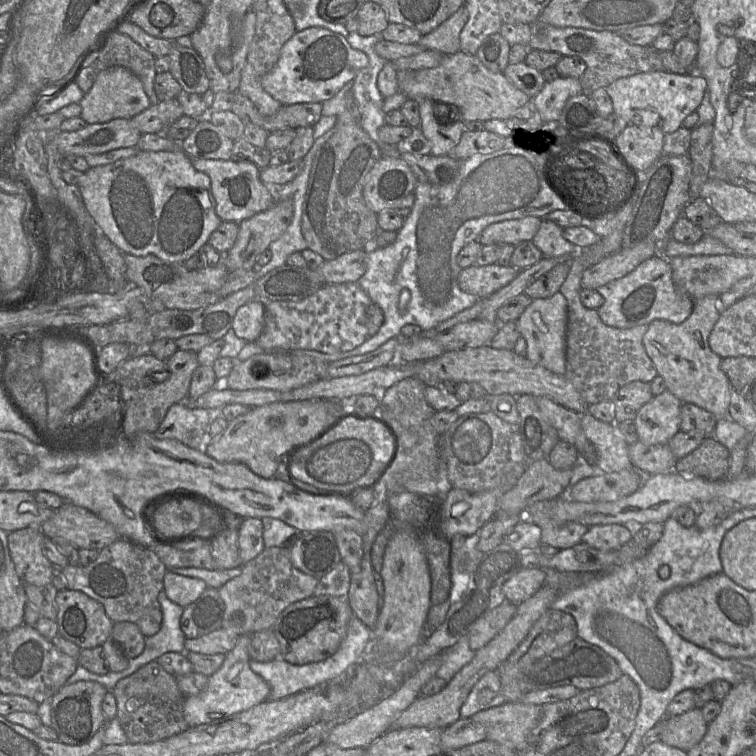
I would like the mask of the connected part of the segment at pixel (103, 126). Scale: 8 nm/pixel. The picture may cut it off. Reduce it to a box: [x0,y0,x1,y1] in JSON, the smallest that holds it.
[53,118,141,157]

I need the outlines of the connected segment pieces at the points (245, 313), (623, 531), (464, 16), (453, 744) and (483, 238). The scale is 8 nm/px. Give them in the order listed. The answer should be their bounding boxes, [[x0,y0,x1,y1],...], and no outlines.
[[232,302,264,342],[582,524,634,551],[419,4,469,55],[441,718,486,752],[477,217,541,245]]

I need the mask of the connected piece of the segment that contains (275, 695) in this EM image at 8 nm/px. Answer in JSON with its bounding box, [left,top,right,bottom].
[250,615,372,700]

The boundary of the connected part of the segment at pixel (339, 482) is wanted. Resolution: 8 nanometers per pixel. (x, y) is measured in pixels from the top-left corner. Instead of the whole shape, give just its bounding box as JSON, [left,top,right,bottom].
[289,414,396,496]

